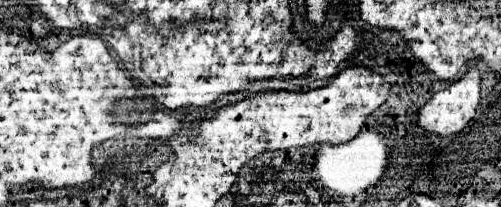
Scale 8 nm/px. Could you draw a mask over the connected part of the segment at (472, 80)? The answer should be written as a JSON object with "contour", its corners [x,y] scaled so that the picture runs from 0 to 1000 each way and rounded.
{"contour":[[[938,324],[934,353],[918,391],[862,459],[862,478],[834,546],[834,614],[842,614],[854,643],[882,652],[882,662],[910,652],[922,623],[930,623],[930,604],[942,585],[954,498],[958,498],[958,343],[954,324]]]}

